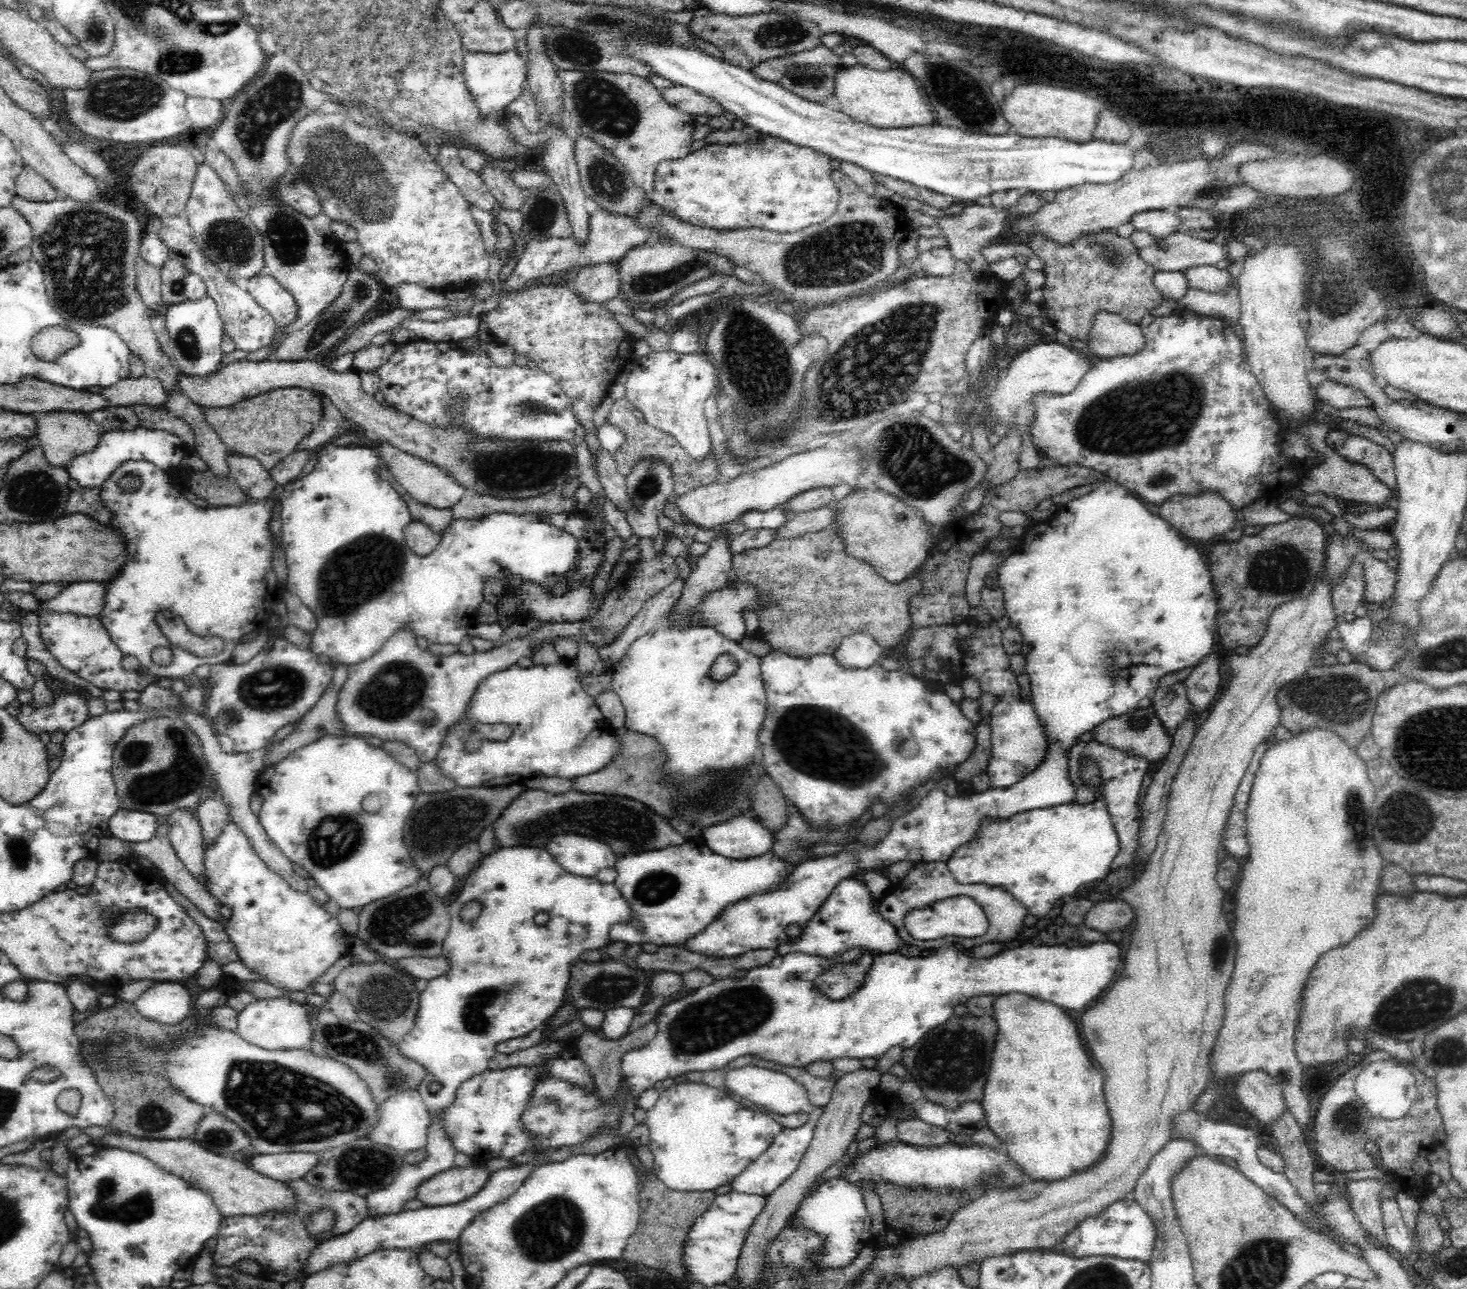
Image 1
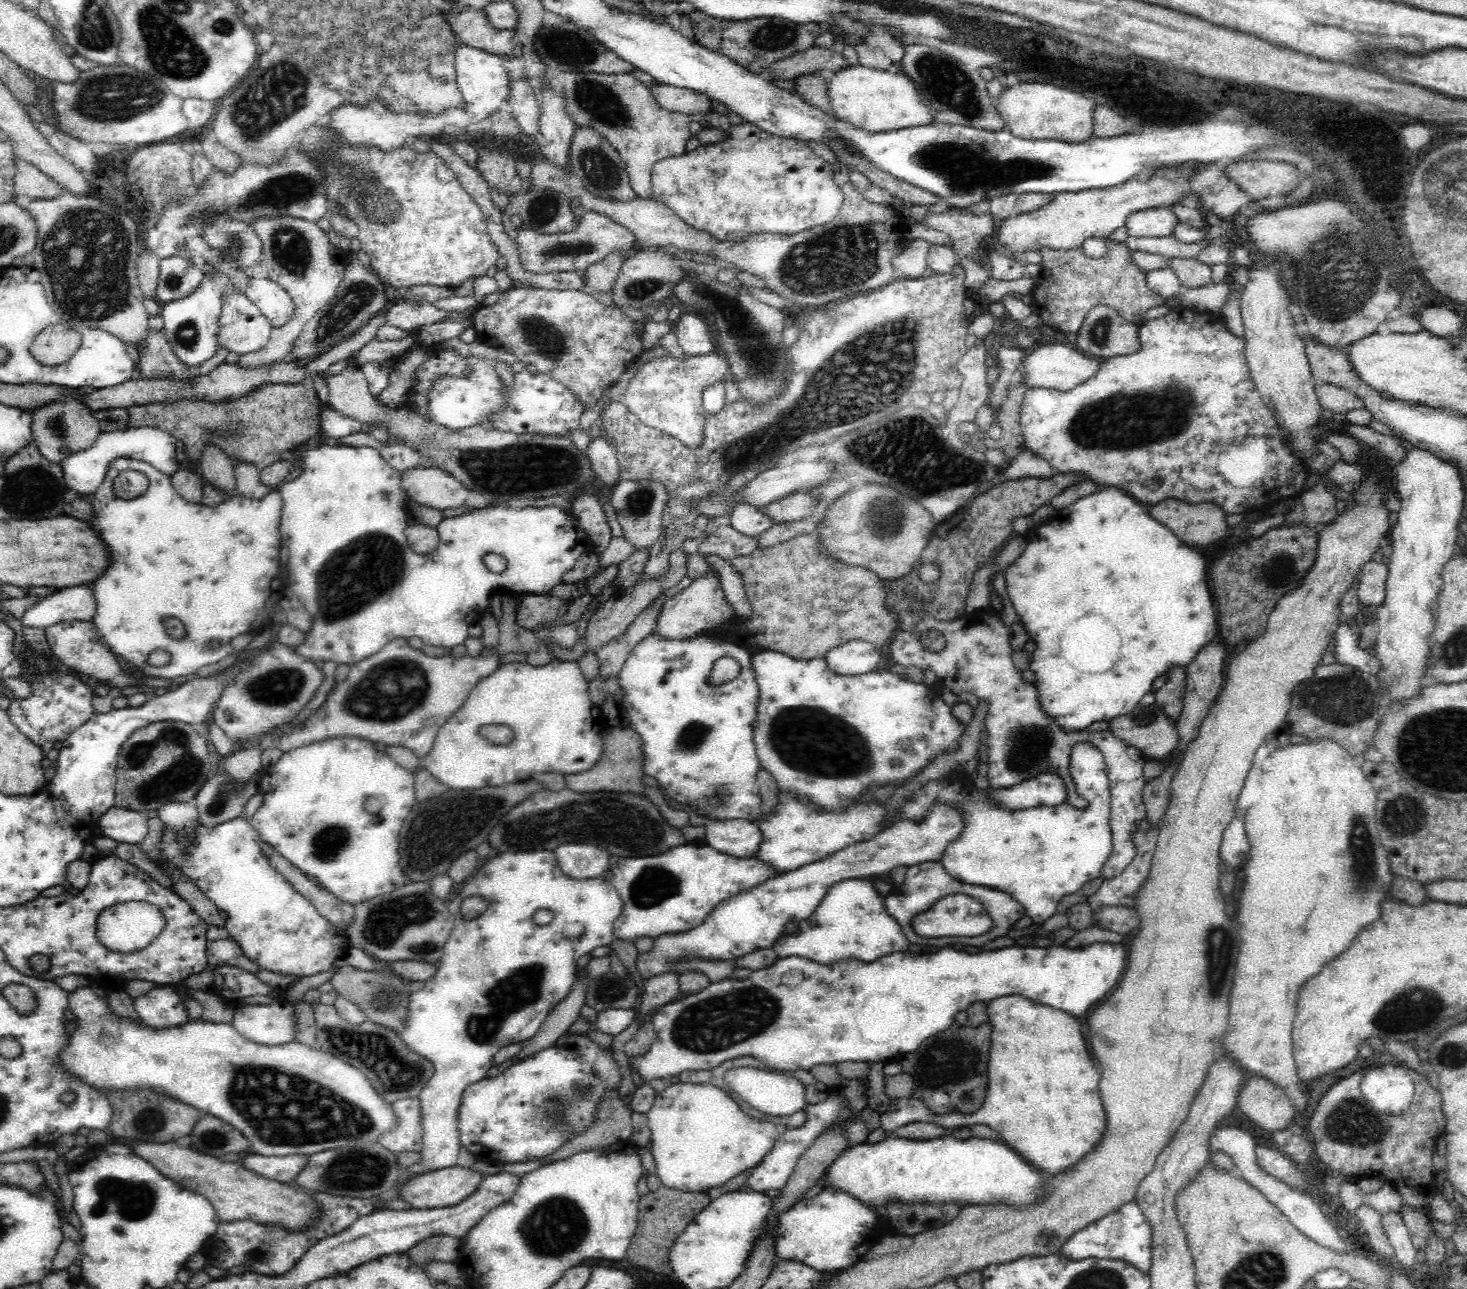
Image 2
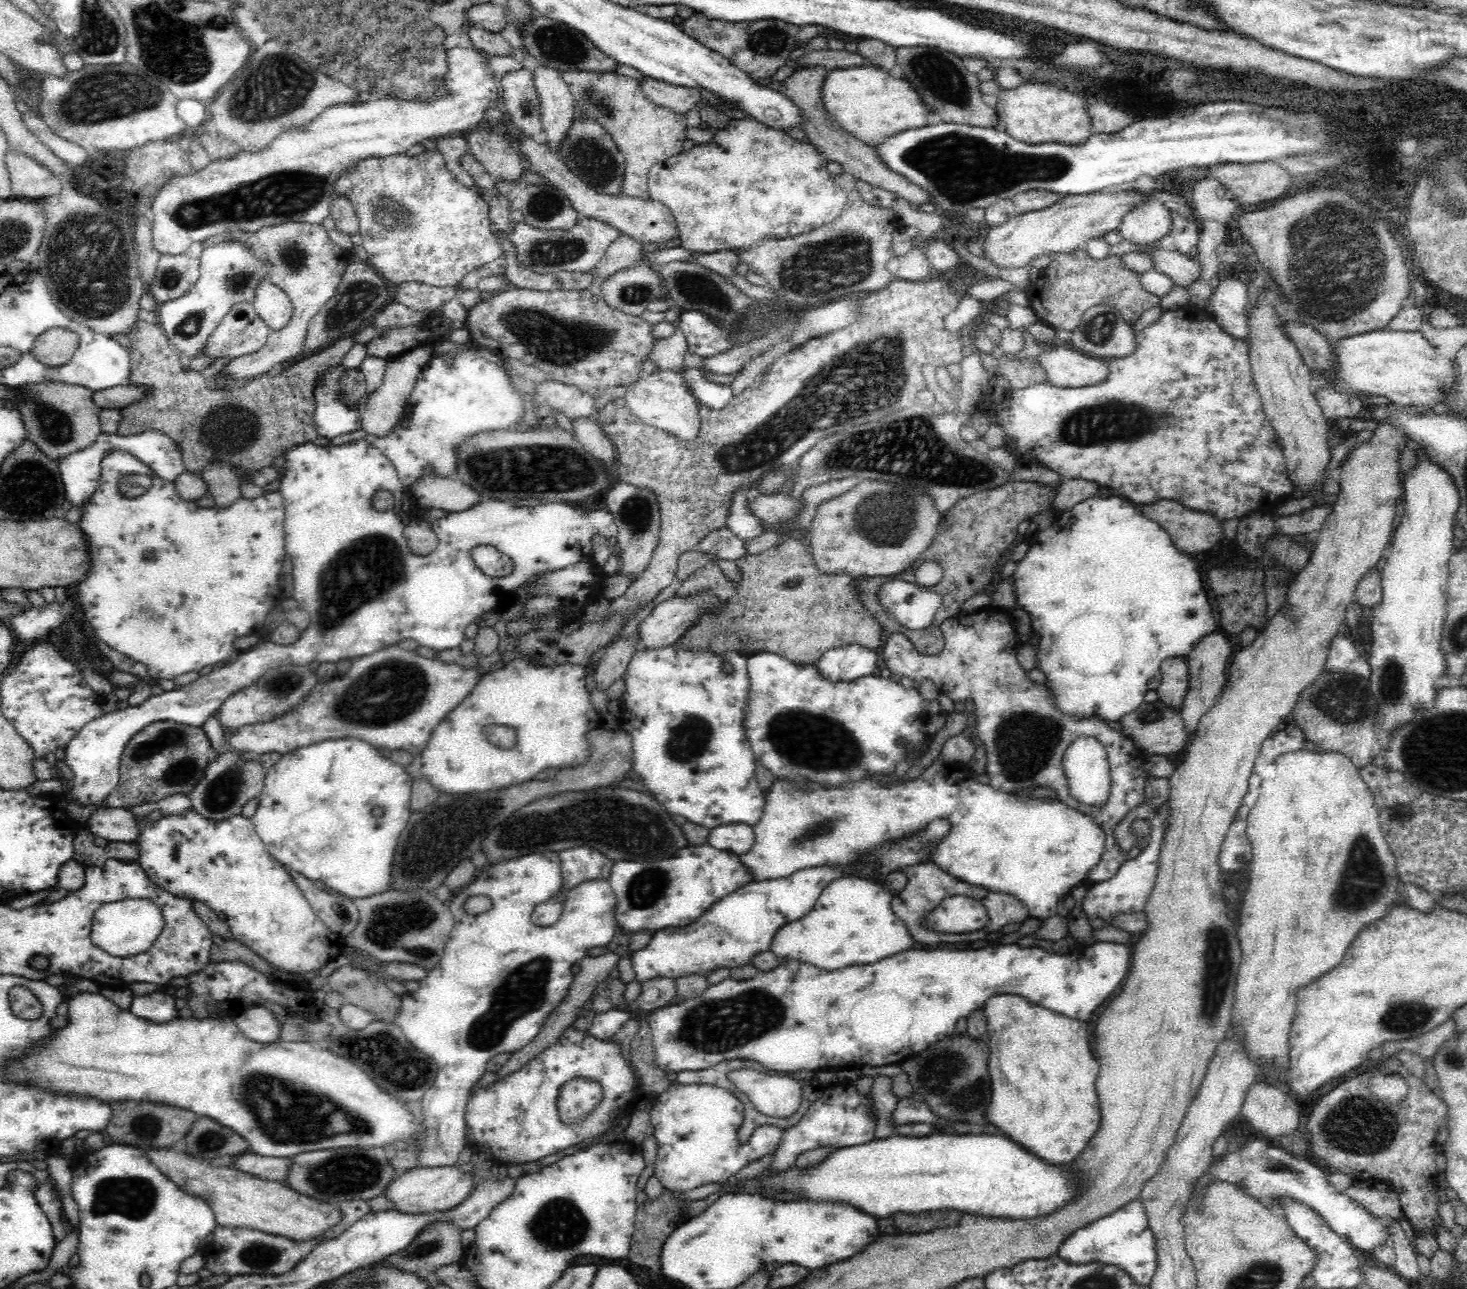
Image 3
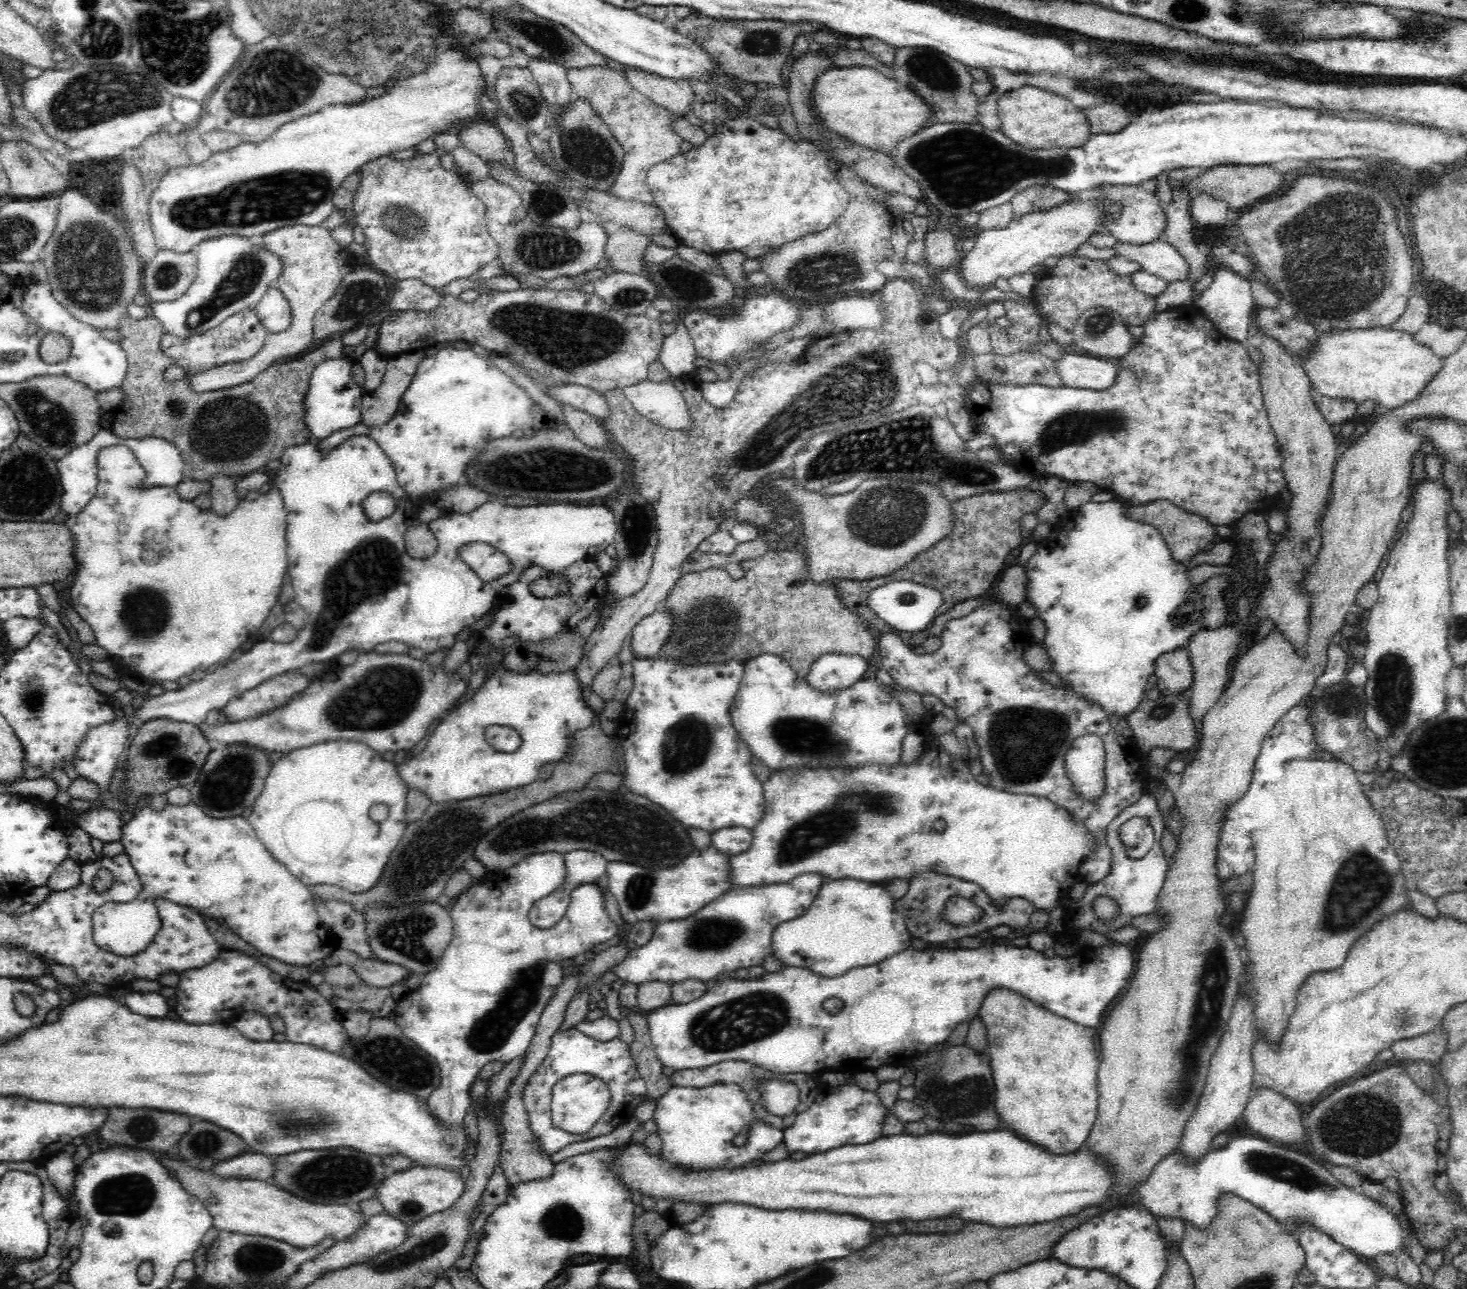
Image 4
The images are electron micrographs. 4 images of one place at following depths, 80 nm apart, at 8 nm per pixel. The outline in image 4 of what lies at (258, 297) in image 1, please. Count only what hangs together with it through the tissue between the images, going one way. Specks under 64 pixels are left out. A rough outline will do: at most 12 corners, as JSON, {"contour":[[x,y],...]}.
{"contour":[[277,286],[254,311],[269,334],[292,324],[291,306]]}

